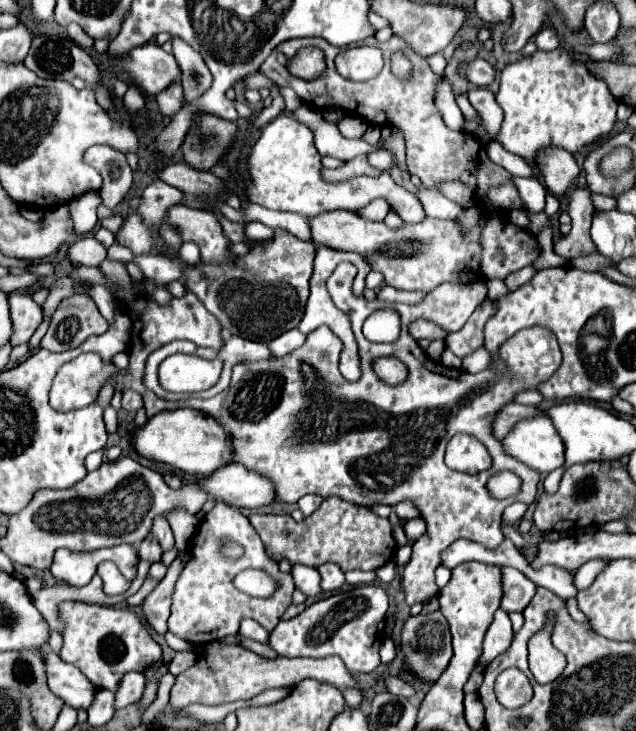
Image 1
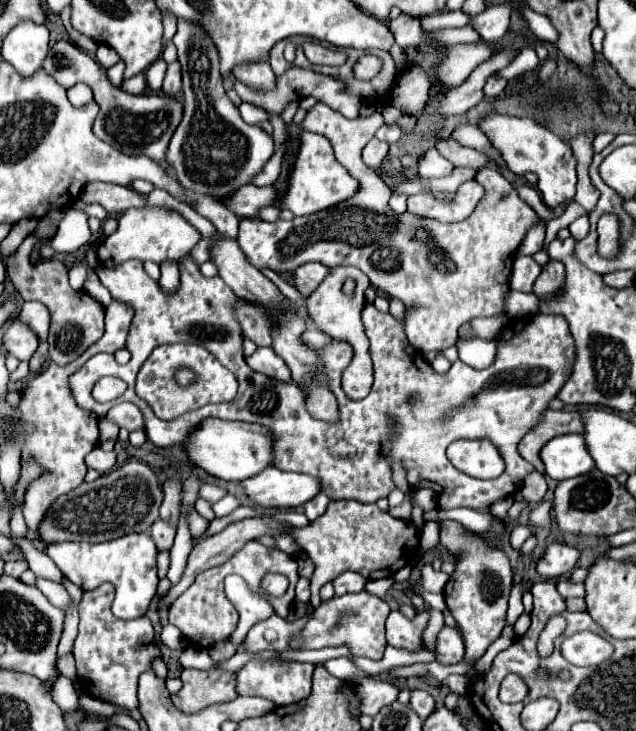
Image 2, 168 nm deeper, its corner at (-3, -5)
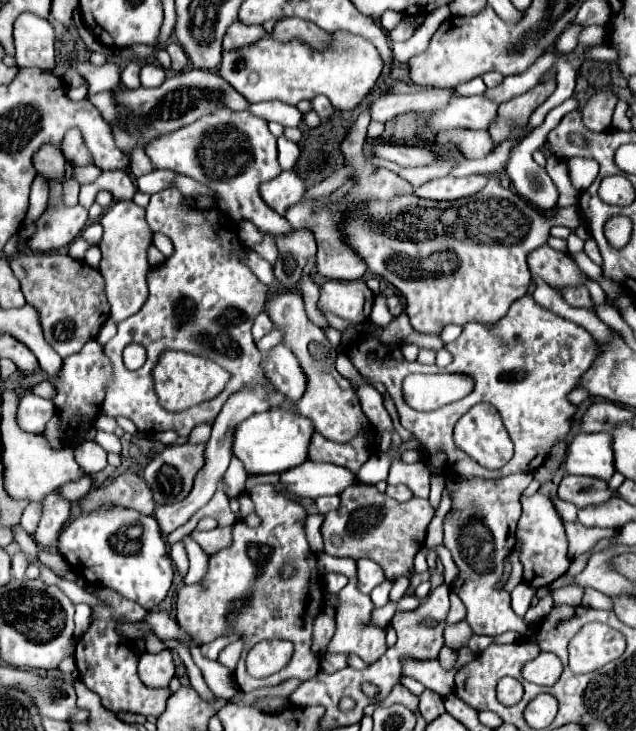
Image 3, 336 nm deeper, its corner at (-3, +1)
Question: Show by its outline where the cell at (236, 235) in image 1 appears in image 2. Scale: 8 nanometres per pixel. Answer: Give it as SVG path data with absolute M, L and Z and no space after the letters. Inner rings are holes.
M318 103L314 109L310 109L302 123L302 129L312 133L322 133L326 139L330 139L336 159L352 173L352 177L360 185L356 195L330 209L304 215L304 217L294 217L292 221L266 223L262 219L242 219L240 231L238 231L238 245L242 247L244 255L254 267L272 269L276 273L292 275L294 269L310 261L332 263L332 267L340 267L340 265L358 267L364 275L368 275L370 283L376 289L382 289L390 297L396 297L404 303L406 337L410 345L420 353L442 351L456 343L460 323L466 323L474 317L506 315L504 299L510 291L510 275L512 275L512 263L514 263L516 251L524 241L528 229L540 223L540 217L528 203L524 203L518 197L516 189L500 175L500 171L490 167L482 167L476 175L476 181L482 183L484 187L484 197L468 219L458 223L442 223L428 217L414 217L408 211L404 215L396 215L388 205L392 189L382 181L382 177L374 169L370 169L362 161L364 145L374 137L374 133L380 129L382 123L384 121L378 111L370 117L346 119L342 113L330 109L324 103Z

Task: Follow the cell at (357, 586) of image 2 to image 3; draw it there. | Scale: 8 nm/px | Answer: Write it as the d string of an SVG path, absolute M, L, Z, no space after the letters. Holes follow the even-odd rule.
M358 559L356 561L356 585L358 585L358 591L368 595L384 579L386 577L384 577L382 569L374 561L370 561L370 559Z

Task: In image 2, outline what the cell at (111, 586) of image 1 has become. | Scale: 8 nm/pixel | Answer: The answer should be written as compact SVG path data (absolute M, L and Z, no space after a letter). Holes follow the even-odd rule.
M104 583L98 589L86 591L82 601L78 603L80 633L72 651L76 659L76 673L86 695L124 709L138 709L138 675L150 669L152 659L160 655L160 645L154 639L154 629L148 617L138 617L132 621L114 617L110 609L114 595L114 585Z

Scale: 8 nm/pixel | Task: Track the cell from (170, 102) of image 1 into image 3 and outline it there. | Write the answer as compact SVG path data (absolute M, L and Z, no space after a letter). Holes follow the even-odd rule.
M176 43L168 45L166 51L170 53L170 59L172 59L172 71L182 71L182 69L188 65L188 57L186 57L186 53L184 53L182 47L178 47Z

